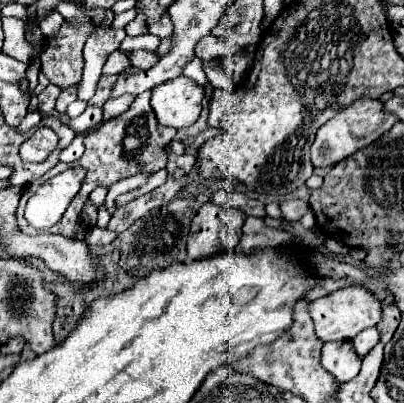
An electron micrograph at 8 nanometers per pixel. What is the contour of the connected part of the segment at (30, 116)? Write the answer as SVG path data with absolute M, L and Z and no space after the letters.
M39 111L27 112L25 118L22 120L21 124L17 127L17 131L20 133L28 131L30 128L36 126L42 118Z

